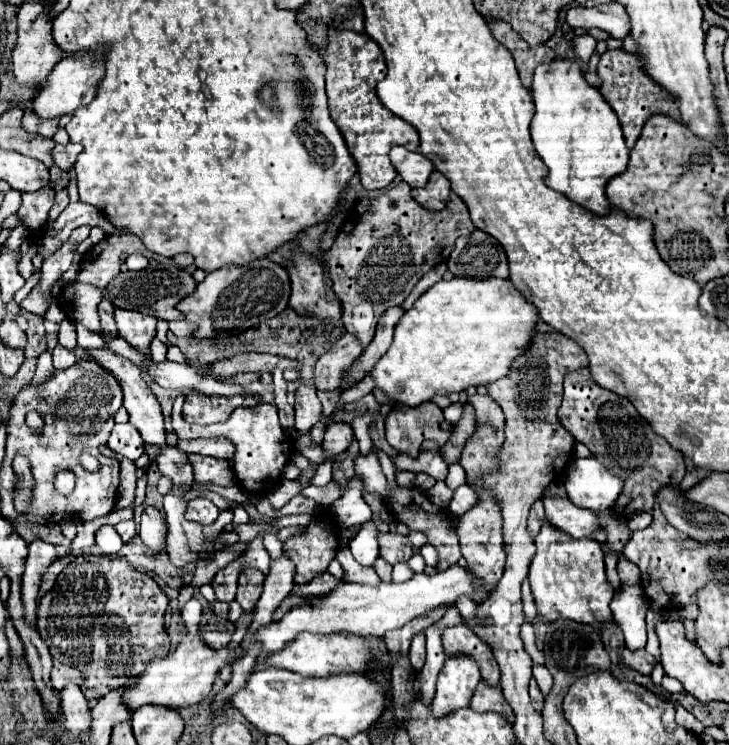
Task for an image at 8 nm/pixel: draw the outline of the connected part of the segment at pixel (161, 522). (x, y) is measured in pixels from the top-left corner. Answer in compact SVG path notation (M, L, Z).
M148 506L142 512L142 522L140 522L140 538L146 546L150 546L152 550L162 550L166 544L166 520L160 514L160 510Z

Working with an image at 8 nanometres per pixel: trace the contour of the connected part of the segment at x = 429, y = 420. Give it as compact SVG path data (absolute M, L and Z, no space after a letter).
M424 402L416 408L406 408L406 406L396 408L386 418L386 440L398 454L408 454L408 456L416 458L420 454L420 444L424 440L442 438L442 446L444 446L444 442L450 438L450 432L444 432L444 436L442 436L442 428L440 428L442 420L444 420L442 410L434 402Z

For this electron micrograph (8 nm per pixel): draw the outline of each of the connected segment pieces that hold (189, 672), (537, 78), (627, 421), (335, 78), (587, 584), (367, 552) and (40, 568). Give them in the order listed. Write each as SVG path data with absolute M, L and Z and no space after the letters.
M194 598L190 599L182 611L182 619L186 622L186 636L178 644L178 648L166 656L156 656L146 664L146 670L134 678L132 686L122 688L122 700L128 706L130 712L140 708L142 704L156 704L156 706L166 706L166 708L188 708L192 704L202 702L210 690L216 674L224 664L230 664L234 658L238 658L240 648L236 652L230 652L228 648L222 650L210 650L198 636L198 626L200 617L203 614L201 604Z
M554 60L552 64L538 66L532 82L532 98L536 114L530 132L534 148L548 168L546 186L562 192L590 212L598 212L600 216L610 212L604 186L628 166L628 148L614 110L604 102L598 88L592 88L584 80L580 66L570 60Z
M588 368L566 374L566 378L564 378L564 400L562 400L562 406L558 410L558 418L560 418L562 426L578 442L582 442L590 448L594 458L598 458L612 474L620 476L626 482L618 502L614 506L614 512L618 516L632 516L636 512L652 512L652 506L656 500L656 490L666 482L668 484L680 484L684 478L684 456L678 450L674 450L664 438L654 434L650 424L646 424L646 420L636 412L636 408L626 398L598 386L592 380Z
M330 30L330 44L324 50L326 70L326 92L330 116L342 132L346 146L356 160L360 182L366 190L386 188L394 178L396 170L390 164L388 152L392 146L402 144L412 150L418 150L418 132L406 120L390 114L386 106L376 96L376 84L386 76L386 62L380 46L368 38L364 32L352 30Z
M544 522L540 534L536 536L536 556L530 564L528 580L536 600L538 616L544 620L568 618L592 624L596 628L602 622L612 620L608 604L614 596L614 590L606 580L604 552L596 540L576 540L550 522Z
M368 522L348 544L348 548L352 550L354 558L358 564L362 566L372 566L378 558L378 542L376 542L376 534L378 528L374 526L374 522Z
M34 538L30 544L30 552L26 558L26 570L22 574L22 604L24 604L24 618L30 624L36 624L36 594L40 588L40 578L46 568L58 558L52 544Z

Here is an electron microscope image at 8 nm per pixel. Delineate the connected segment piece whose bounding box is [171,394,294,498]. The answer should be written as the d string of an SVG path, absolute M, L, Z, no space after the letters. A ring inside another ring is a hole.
M180 394L175 398L172 413L172 428L178 432L180 438L226 438L234 444L236 452L232 458L232 466L234 466L234 474L238 478L238 484L244 492L248 492L250 496L268 496L268 492L276 486L278 478L270 476L270 470L284 470L284 466L290 460L290 454L294 452L294 442L288 434L284 434L284 430L278 424L278 410L274 404L258 404L256 408L238 408L230 414L230 418L226 422L218 422L218 424L208 424L208 426L200 426L200 424L186 424L181 416L185 397Z

